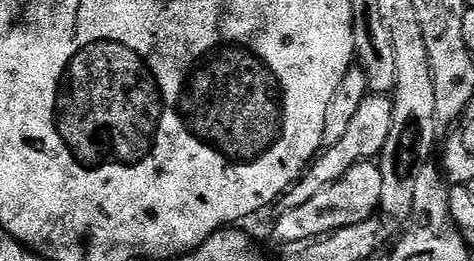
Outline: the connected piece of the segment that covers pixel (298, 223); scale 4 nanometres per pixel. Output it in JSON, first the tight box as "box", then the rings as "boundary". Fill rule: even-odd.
{"box":[275,160,381,243],"boundary":[[[374,160],[362,161],[337,183],[329,183],[309,203],[301,203],[301,207],[293,207],[280,212],[280,217],[275,221],[275,237],[279,241],[299,241],[298,243],[307,243],[312,239],[326,237],[329,233],[334,233],[337,229],[343,229],[347,225],[356,225],[362,221],[372,220],[380,212],[381,203],[381,171]]]}

